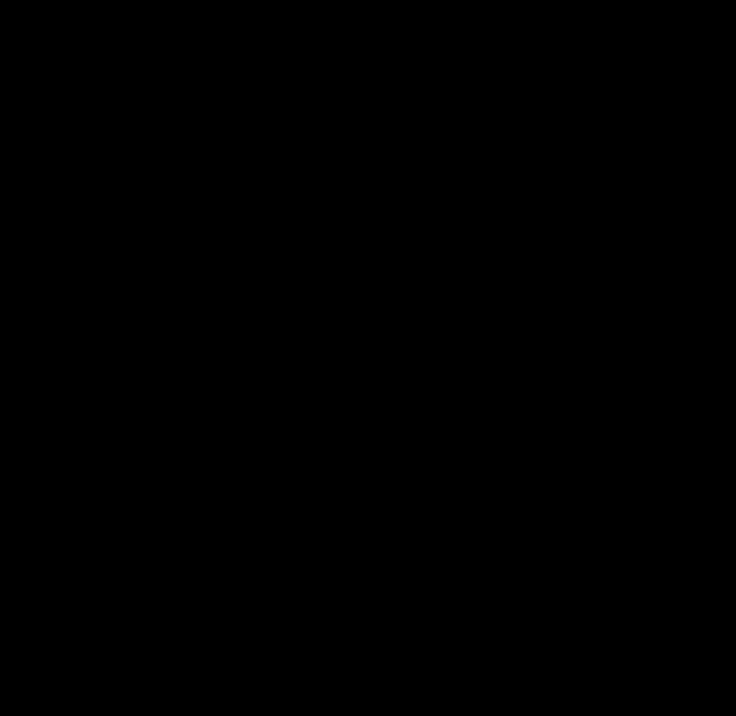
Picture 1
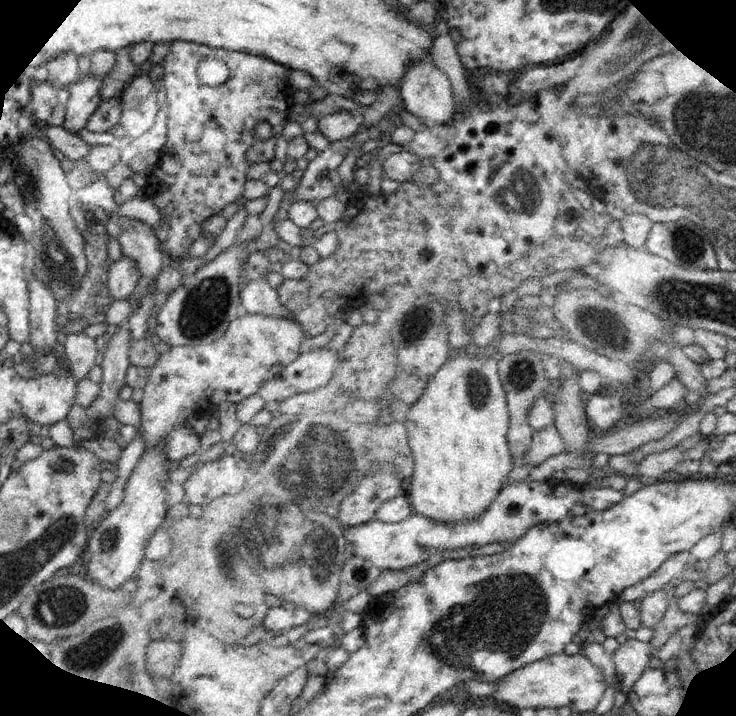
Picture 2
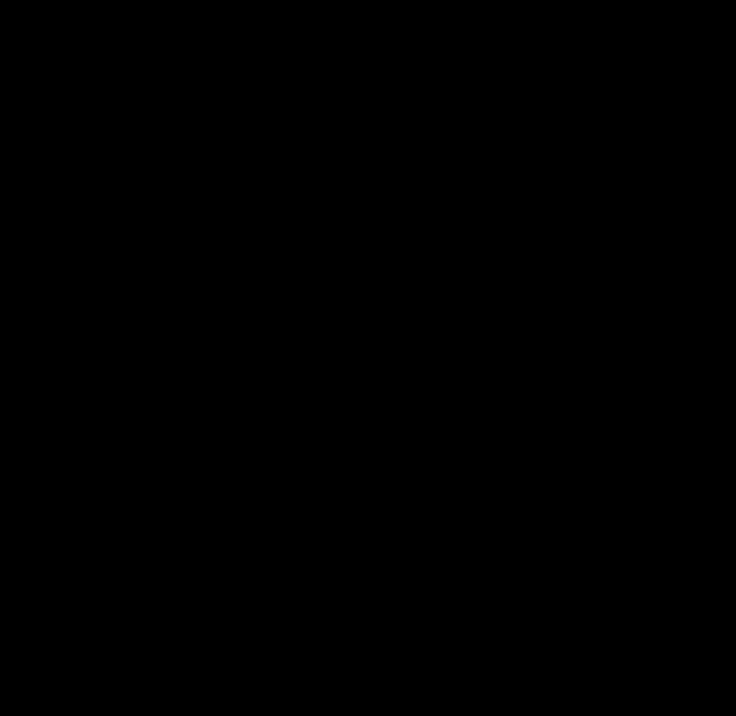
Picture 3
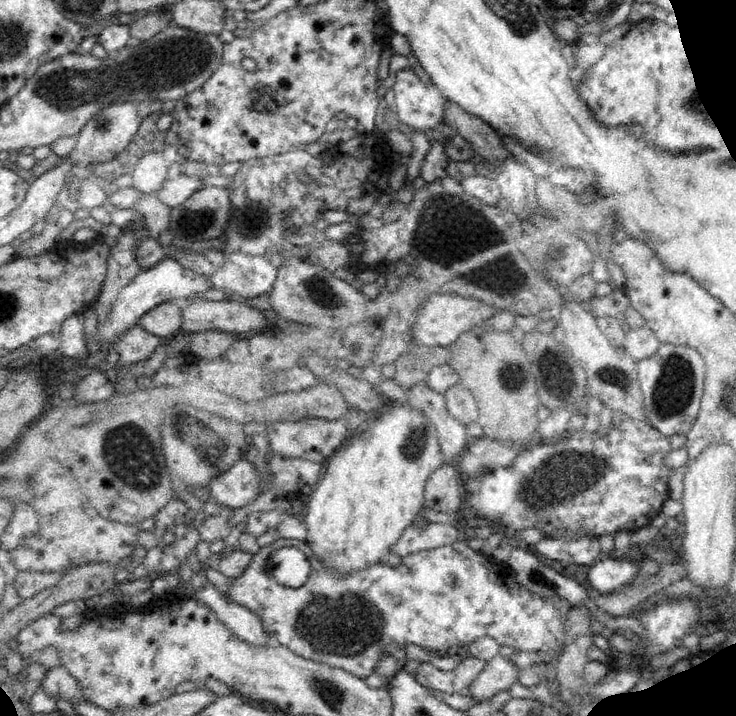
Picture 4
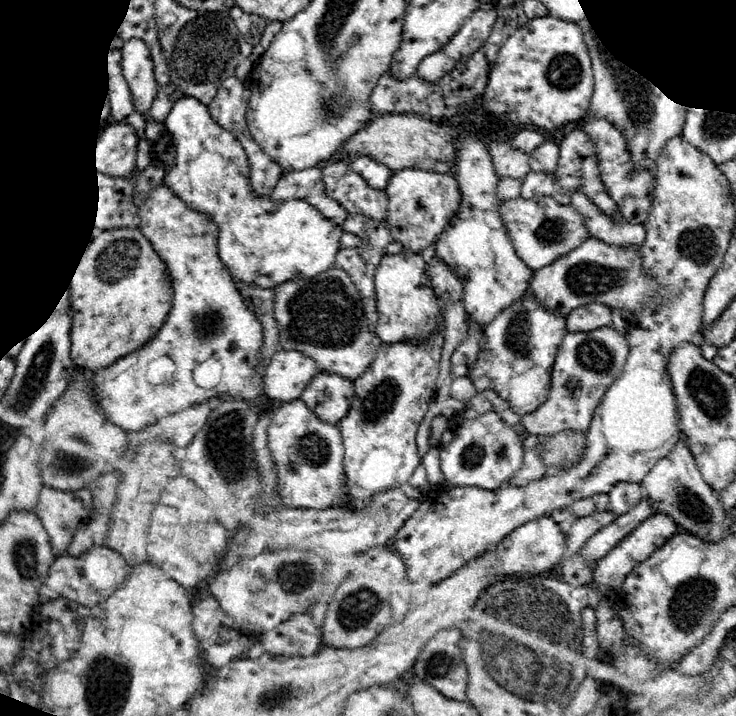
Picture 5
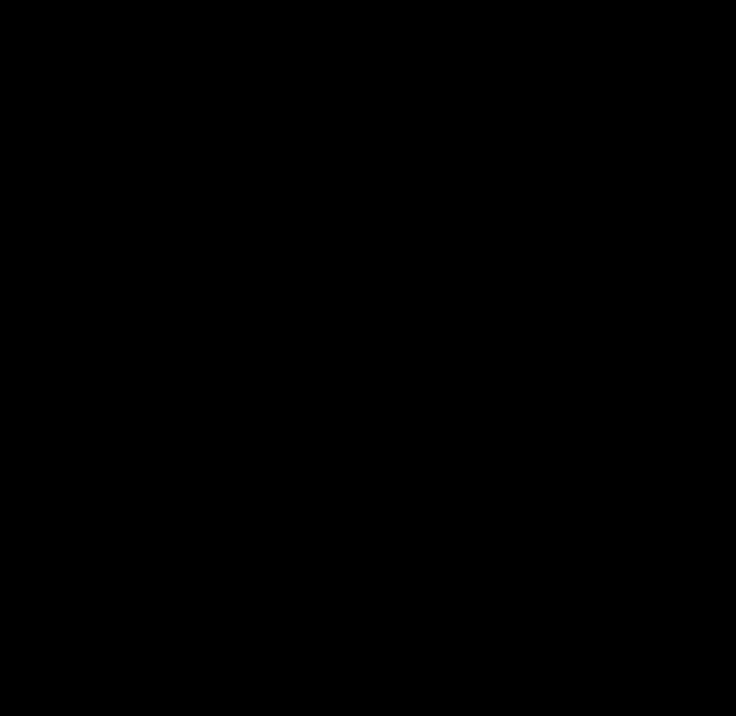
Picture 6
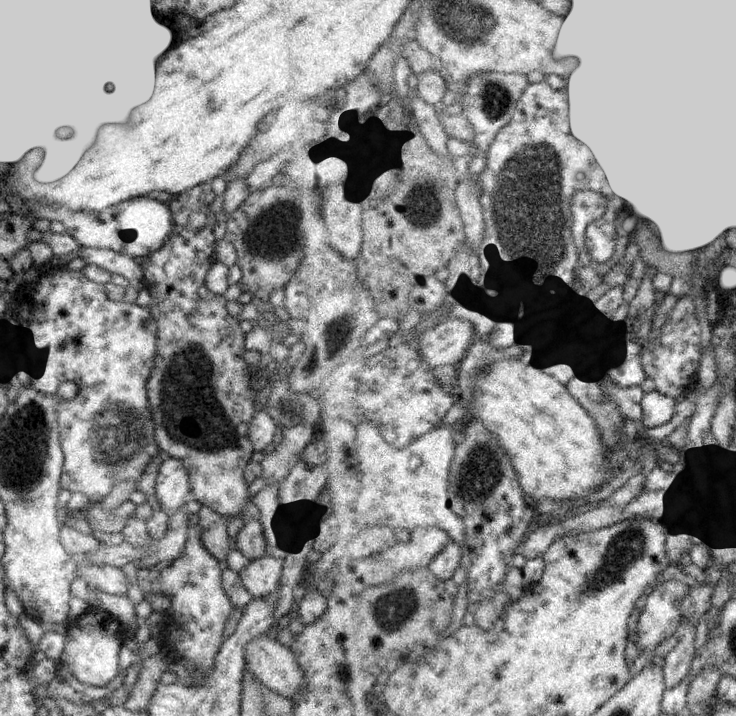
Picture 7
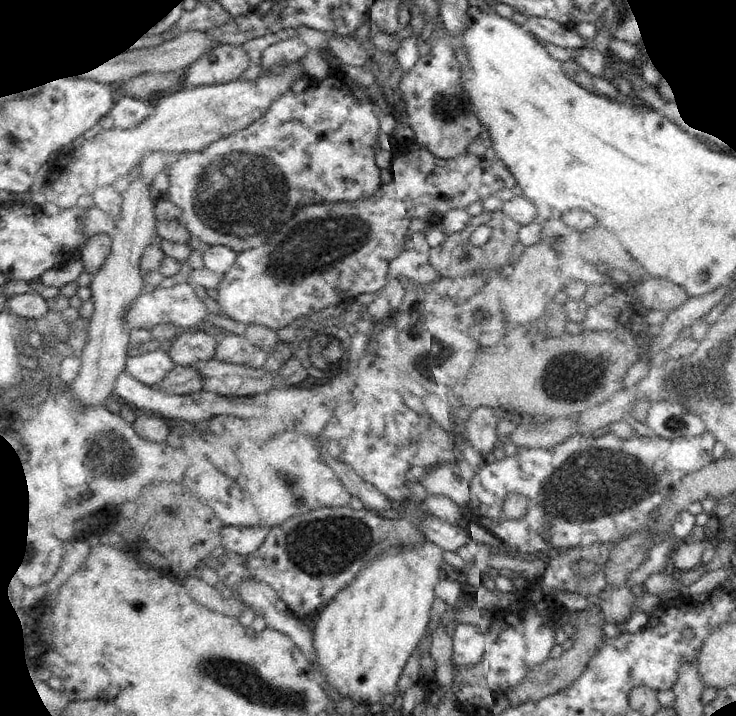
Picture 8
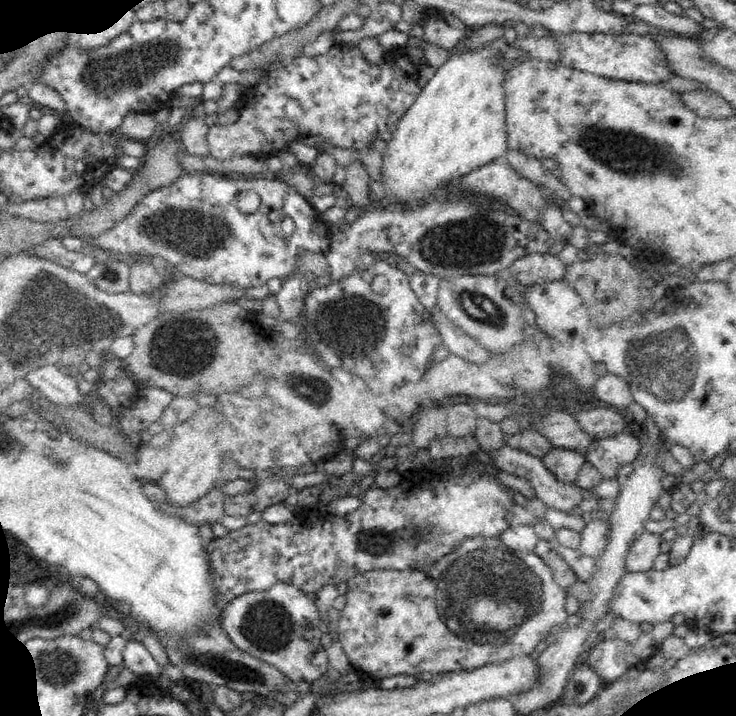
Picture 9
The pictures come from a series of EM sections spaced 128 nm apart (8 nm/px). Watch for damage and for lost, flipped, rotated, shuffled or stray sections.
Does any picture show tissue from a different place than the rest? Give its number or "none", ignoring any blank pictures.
5

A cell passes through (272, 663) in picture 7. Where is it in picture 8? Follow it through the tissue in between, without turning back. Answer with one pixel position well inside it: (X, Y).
(114, 284)

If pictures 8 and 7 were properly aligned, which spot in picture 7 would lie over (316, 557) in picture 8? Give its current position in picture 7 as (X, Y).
(482, 488)

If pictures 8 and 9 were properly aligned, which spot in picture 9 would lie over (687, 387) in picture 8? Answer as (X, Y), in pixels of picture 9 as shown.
(83, 308)

